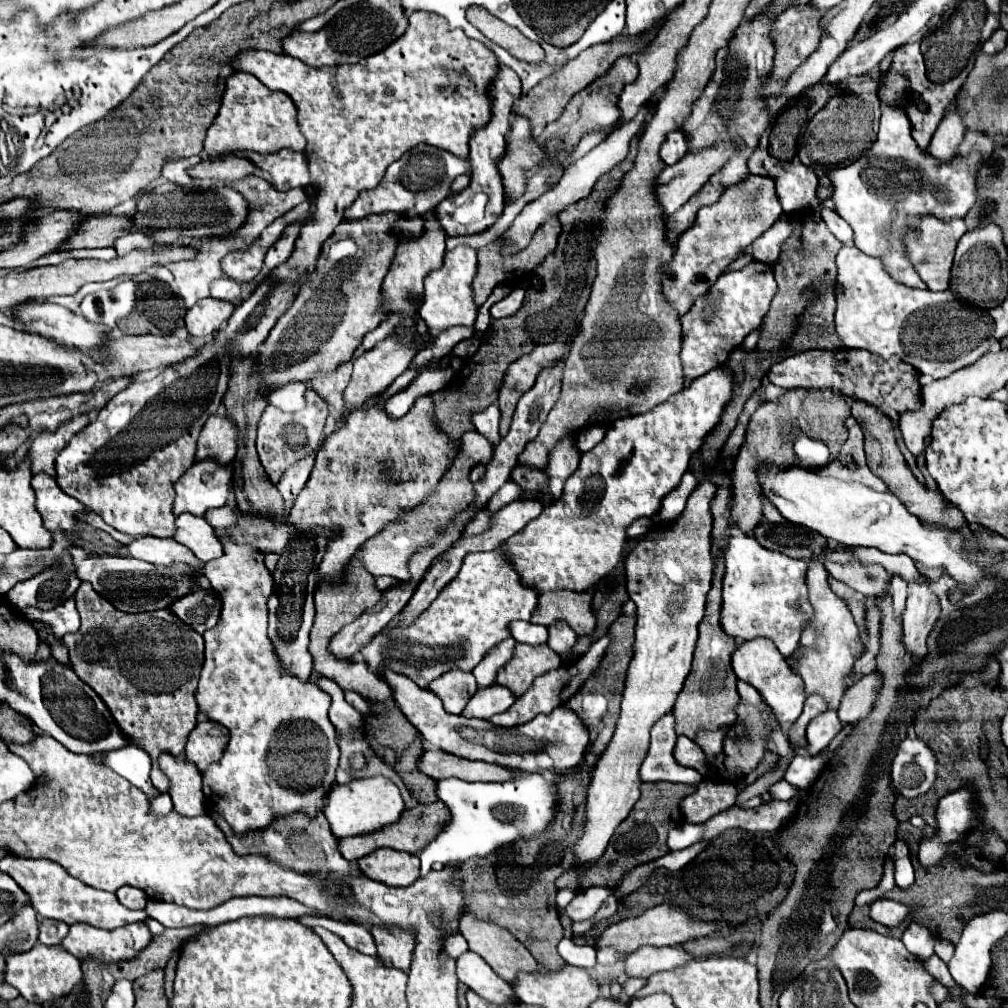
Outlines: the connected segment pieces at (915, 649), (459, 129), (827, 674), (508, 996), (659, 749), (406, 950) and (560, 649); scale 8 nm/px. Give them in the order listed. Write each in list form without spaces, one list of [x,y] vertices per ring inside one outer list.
[[[910,583],[904,609],[904,643],[912,653],[914,663],[926,655],[926,637],[940,615],[938,597],[926,583]]]
[[[414,11],[402,39],[394,41],[378,55],[362,59],[362,63],[356,65],[308,67],[300,59],[276,55],[270,51],[240,51],[240,55],[236,55],[230,65],[238,71],[256,75],[268,89],[284,91],[296,103],[298,123],[306,137],[304,153],[308,157],[312,181],[320,187],[320,195],[316,201],[316,211],[302,227],[288,261],[274,267],[268,273],[266,281],[258,285],[248,299],[242,301],[242,305],[228,319],[226,329],[220,329],[210,343],[202,345],[202,355],[198,355],[198,359],[186,359],[184,363],[166,367],[152,381],[128,385],[124,391],[114,395],[98,411],[96,421],[76,433],[58,455],[58,487],[100,515],[108,525],[132,537],[150,535],[164,539],[174,535],[174,483],[194,465],[196,441],[202,425],[212,413],[216,413],[218,405],[222,403],[228,387],[228,367],[232,361],[230,353],[238,351],[242,355],[252,355],[258,351],[260,343],[266,341],[278,317],[292,305],[298,285],[310,271],[314,271],[322,243],[334,233],[336,225],[344,221],[344,211],[350,207],[350,203],[354,203],[360,191],[374,189],[380,183],[390,163],[420,143],[468,157],[470,131],[474,131],[474,127],[486,125],[486,119],[490,119],[488,85],[498,71],[498,59],[488,47],[482,47],[482,43],[468,39],[462,29],[450,29],[446,19],[428,11]]]
[[[820,557],[810,559],[808,561],[808,571],[806,571],[806,583],[808,583],[808,599],[814,607],[814,619],[812,625],[818,631],[818,649],[806,649],[806,647],[798,647],[798,661],[790,661],[790,667],[804,679],[806,685],[806,695],[818,693],[822,695],[832,709],[838,709],[840,699],[844,695],[844,677],[852,671],[856,659],[862,655],[864,647],[858,635],[858,627],[852,619],[852,613],[848,611],[846,603],[842,599],[838,599],[830,589],[828,589],[828,575],[826,569],[820,563]]]
[[[466,951],[456,959],[456,963],[458,963],[458,979],[466,983],[472,991],[476,991],[480,997],[500,1005],[504,1005],[506,1001],[516,1001],[514,991],[510,991],[510,985],[504,979],[500,979],[480,959],[480,955]]]
[[[668,711],[654,723],[650,731],[650,749],[640,767],[640,781],[642,783],[656,783],[656,781],[674,781],[674,783],[690,783],[696,785],[702,781],[698,771],[690,771],[678,763],[674,763],[672,749],[676,743],[674,733],[674,715]]]
[[[372,927],[378,959],[386,967],[408,971],[410,951],[414,949],[414,935],[410,931],[386,931],[386,927]]]
[[[554,621],[554,625],[548,625],[548,645],[558,653],[558,655],[566,655],[570,653],[570,649],[574,647],[578,635],[570,629],[570,625],[566,621]]]

